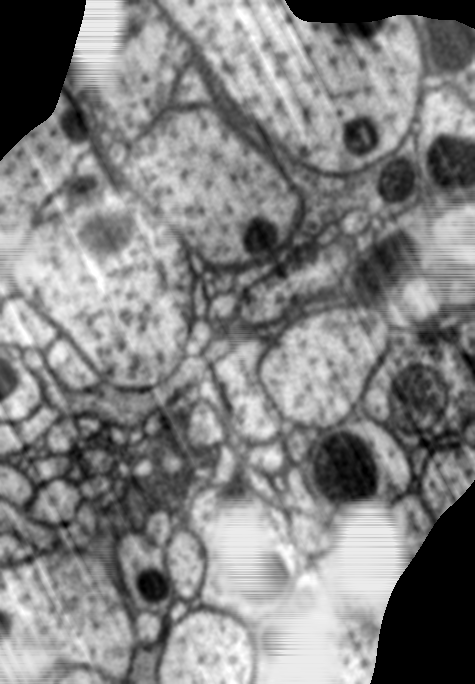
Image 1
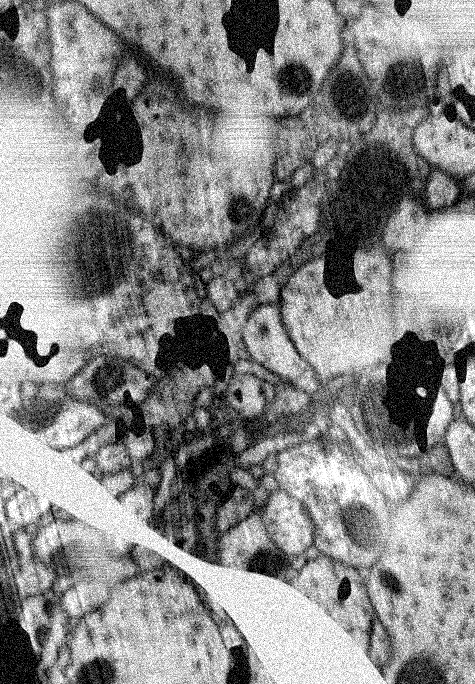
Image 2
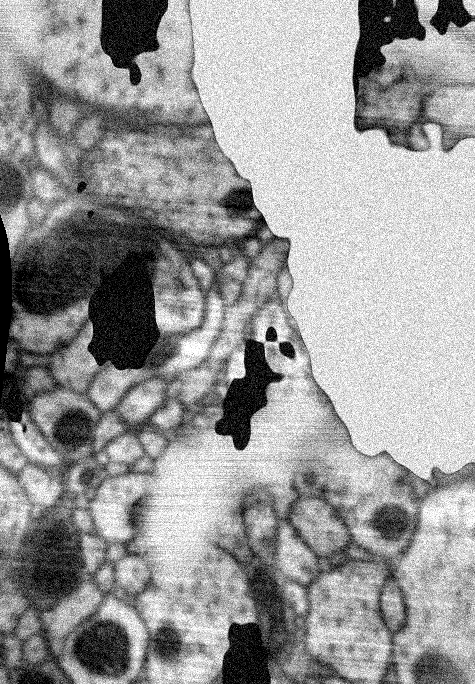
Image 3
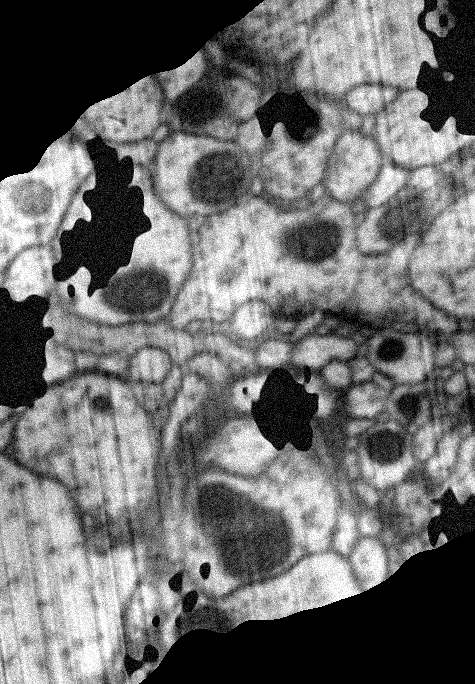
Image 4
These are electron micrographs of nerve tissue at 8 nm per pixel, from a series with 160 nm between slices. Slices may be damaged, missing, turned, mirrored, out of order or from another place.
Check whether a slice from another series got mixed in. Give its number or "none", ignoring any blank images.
none

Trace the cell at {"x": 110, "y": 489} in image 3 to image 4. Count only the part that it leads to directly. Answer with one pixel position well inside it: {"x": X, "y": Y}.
{"x": 408, "y": 359}

